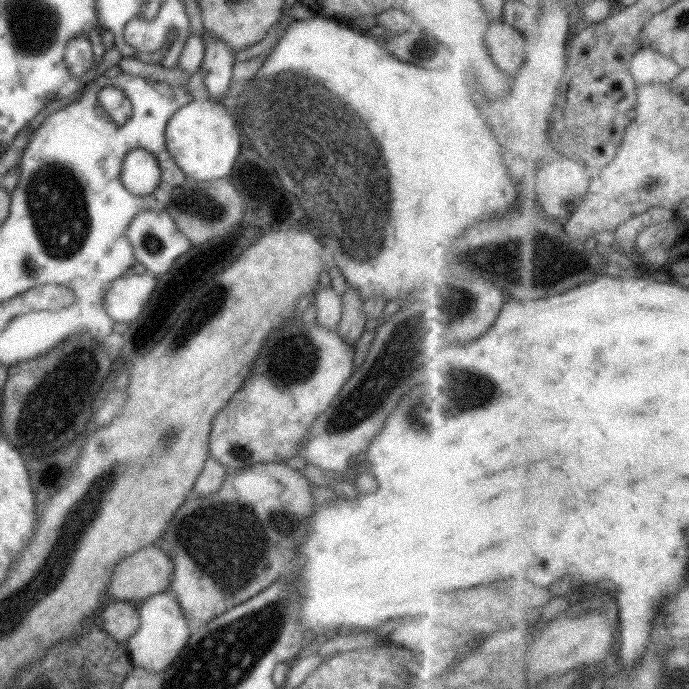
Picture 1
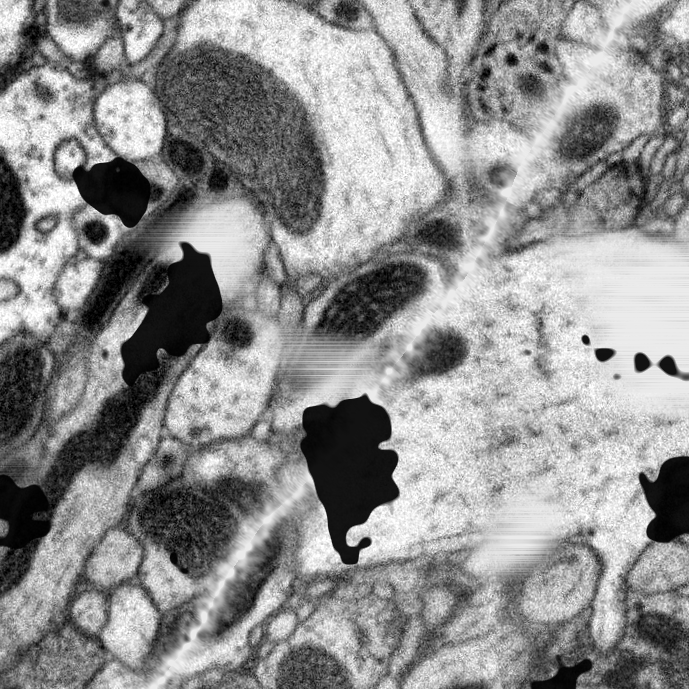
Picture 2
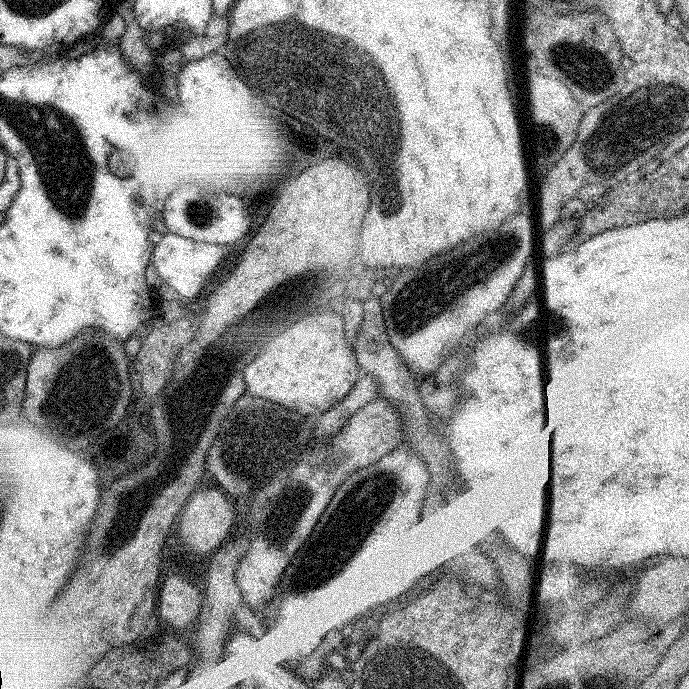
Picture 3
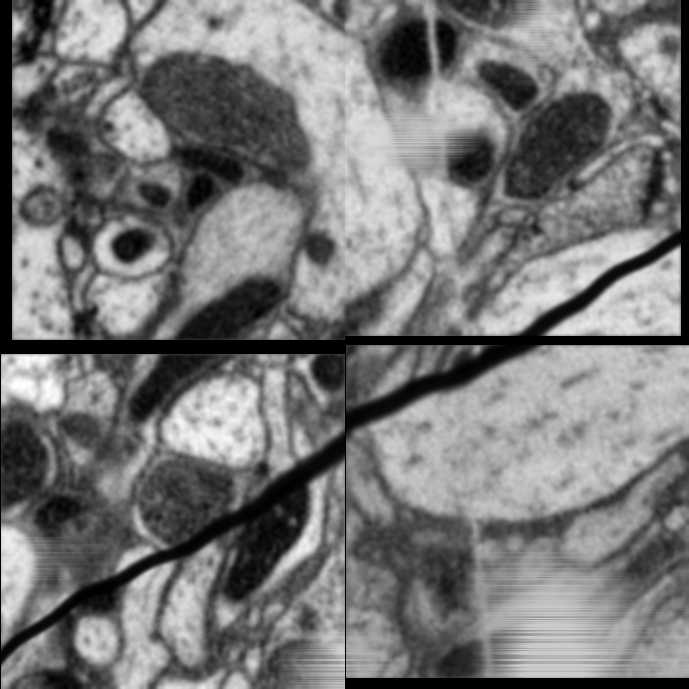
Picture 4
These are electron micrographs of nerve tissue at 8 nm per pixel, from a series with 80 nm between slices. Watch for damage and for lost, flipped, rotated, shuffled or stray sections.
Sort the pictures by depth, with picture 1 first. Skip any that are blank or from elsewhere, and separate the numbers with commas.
1, 2, 3, 4

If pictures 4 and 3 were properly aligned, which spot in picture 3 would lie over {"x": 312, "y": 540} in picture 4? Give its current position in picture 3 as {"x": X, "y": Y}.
{"x": 408, "y": 516}

